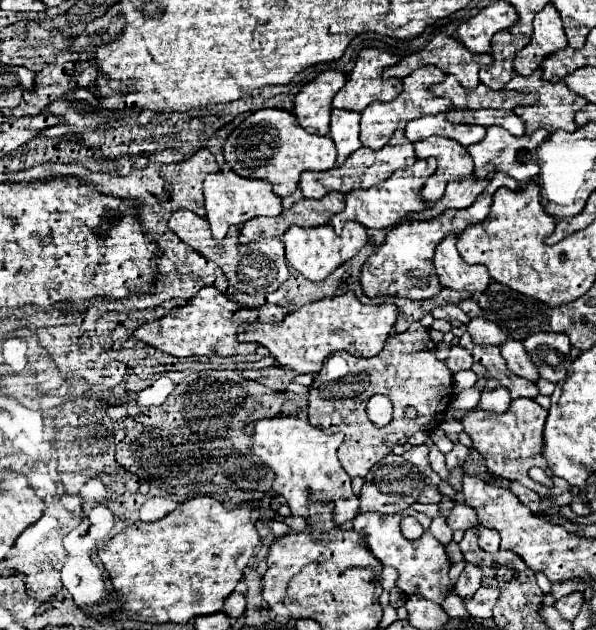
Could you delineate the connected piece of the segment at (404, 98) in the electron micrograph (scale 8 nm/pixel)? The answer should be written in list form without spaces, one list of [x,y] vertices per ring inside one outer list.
[[[423,66],[423,68],[415,70],[411,76],[403,78],[403,92],[395,100],[373,102],[371,106],[367,106],[367,110],[361,112],[361,142],[363,142],[363,146],[367,146],[371,150],[379,150],[391,140],[393,132],[397,128],[403,130],[407,126],[407,122],[427,116],[427,114],[445,114],[447,110],[453,110],[453,108],[441,108],[441,100],[429,92],[429,86],[443,82],[443,78],[445,78],[445,74],[439,68]]]

